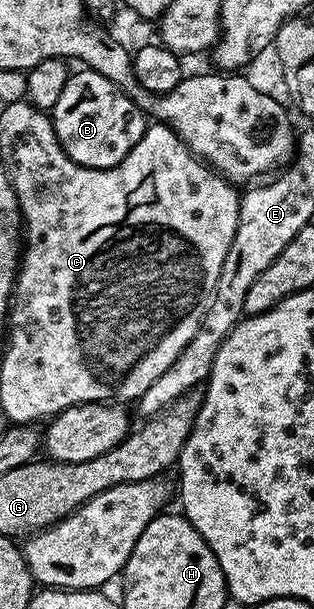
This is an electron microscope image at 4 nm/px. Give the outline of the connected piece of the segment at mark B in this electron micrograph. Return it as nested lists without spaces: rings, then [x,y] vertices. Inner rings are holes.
[[[86,67],[80,73],[72,72],[65,83],[65,91],[61,91],[61,99],[57,99],[55,108],[49,116],[61,147],[78,165],[90,169],[108,169],[125,155],[141,139],[149,121],[142,109],[139,109],[105,75]]]

